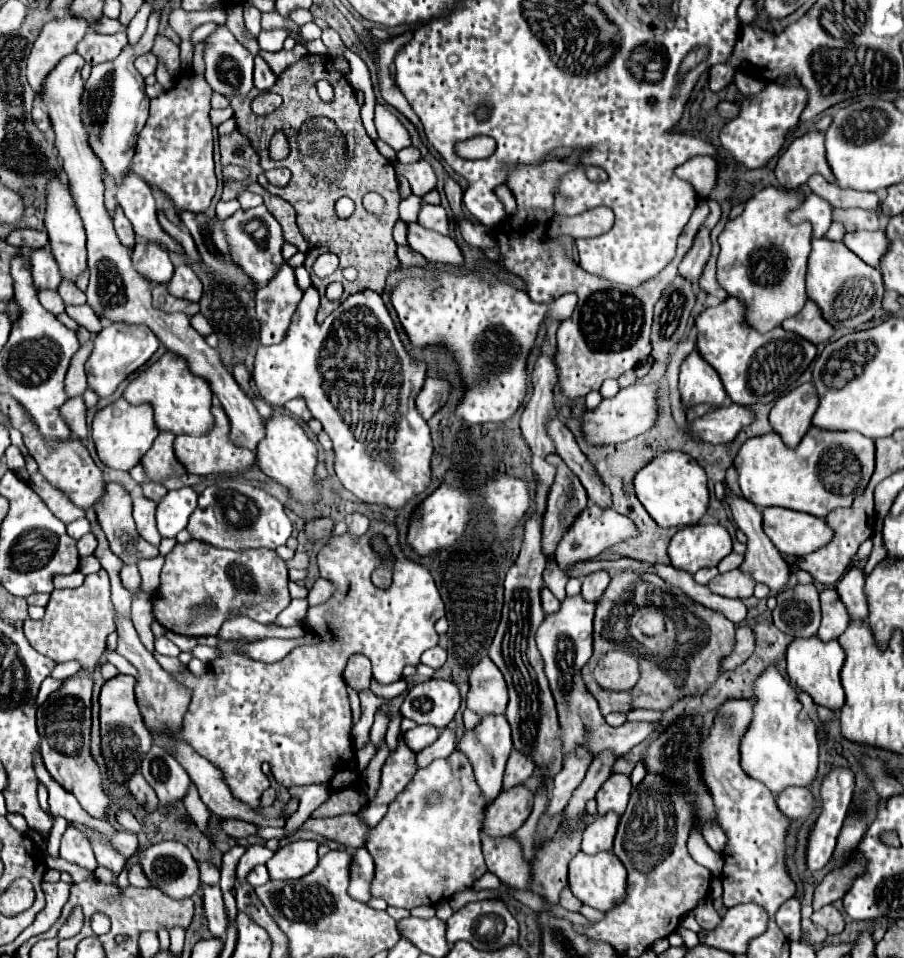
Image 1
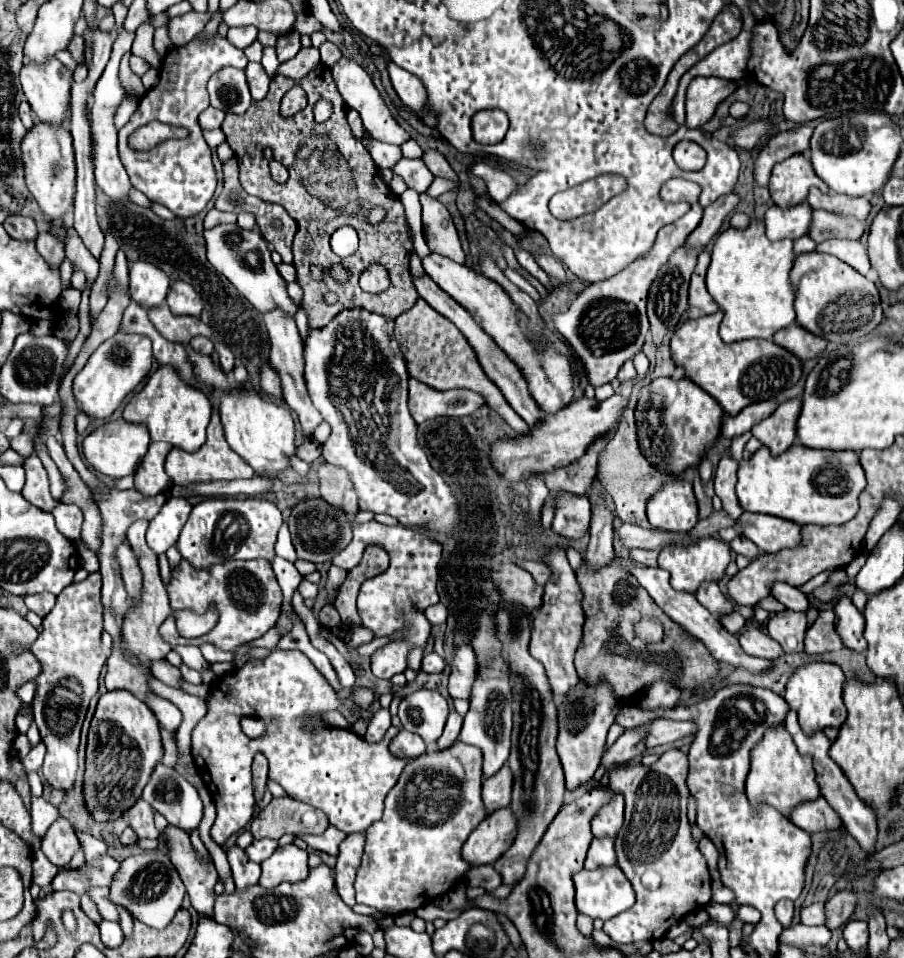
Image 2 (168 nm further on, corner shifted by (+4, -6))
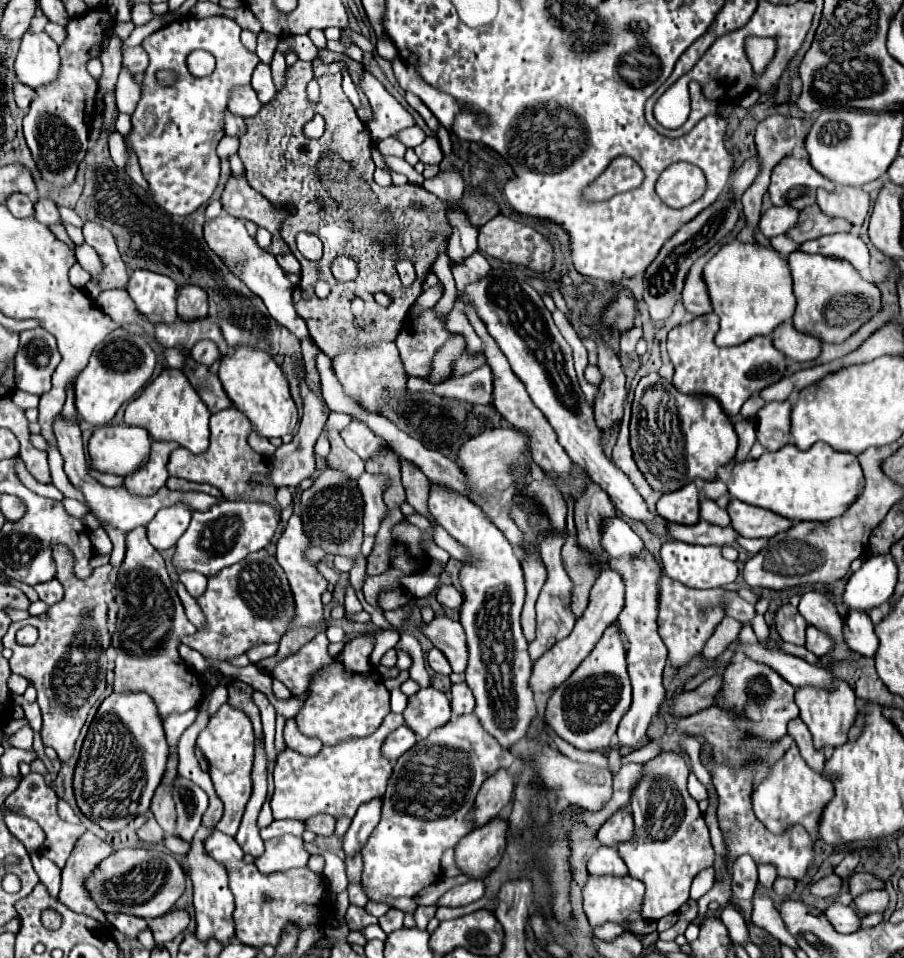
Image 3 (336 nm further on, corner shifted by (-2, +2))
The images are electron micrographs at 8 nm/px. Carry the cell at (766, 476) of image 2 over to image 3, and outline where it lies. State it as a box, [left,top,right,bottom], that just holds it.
[727,443,863,521]

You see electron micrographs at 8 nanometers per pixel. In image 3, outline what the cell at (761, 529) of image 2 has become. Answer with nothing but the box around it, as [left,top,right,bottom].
[729,499,793,537]

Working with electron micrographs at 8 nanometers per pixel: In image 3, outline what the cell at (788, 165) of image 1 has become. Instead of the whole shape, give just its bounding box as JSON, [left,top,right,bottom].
[769,157,835,209]

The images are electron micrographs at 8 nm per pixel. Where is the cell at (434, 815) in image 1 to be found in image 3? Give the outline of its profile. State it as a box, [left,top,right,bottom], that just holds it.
[361,713,515,903]

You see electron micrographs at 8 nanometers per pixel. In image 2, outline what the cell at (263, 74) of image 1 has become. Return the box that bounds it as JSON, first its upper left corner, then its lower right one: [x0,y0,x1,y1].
[245,63,271,101]

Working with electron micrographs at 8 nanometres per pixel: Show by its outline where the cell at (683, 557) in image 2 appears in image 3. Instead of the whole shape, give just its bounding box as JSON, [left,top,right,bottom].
[661,541,737,589]

